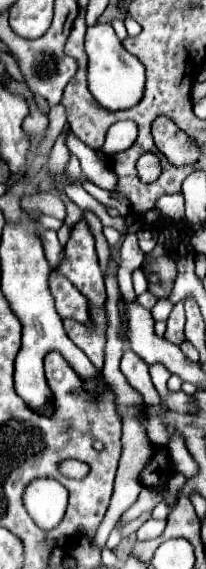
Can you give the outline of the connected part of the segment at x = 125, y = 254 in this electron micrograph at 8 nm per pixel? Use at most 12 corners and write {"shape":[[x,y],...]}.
{"shape":[[129,234],[120,251],[117,270],[123,299],[137,299],[132,273],[141,267],[145,254],[136,234]]}

